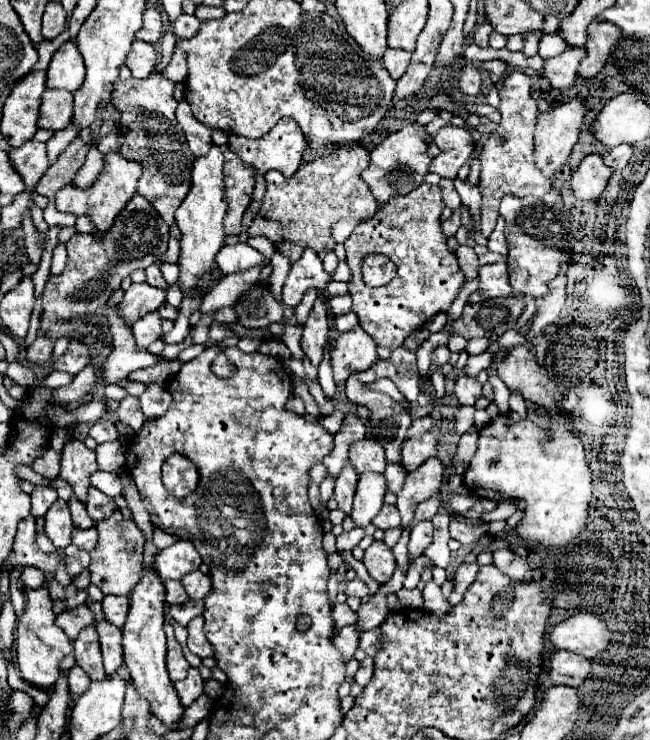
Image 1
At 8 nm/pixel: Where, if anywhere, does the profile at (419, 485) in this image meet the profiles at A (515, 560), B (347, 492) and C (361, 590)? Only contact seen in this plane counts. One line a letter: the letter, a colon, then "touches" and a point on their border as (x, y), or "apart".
A: apart
B: apart
C: apart

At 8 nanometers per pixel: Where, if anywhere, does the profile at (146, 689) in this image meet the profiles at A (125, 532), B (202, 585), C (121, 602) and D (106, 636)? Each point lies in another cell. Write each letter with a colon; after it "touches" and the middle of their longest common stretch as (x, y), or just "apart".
A: touches (136, 584)
B: apart
C: touches (127, 613)
D: touches (122, 647)

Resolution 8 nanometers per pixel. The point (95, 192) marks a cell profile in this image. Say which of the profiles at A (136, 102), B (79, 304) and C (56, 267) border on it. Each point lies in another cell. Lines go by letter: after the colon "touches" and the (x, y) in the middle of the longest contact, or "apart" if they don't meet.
A: touches (138, 163)
B: touches (117, 215)
C: apart

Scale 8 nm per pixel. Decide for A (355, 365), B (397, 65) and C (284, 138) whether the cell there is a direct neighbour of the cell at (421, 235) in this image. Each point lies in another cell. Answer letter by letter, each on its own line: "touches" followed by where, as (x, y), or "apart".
A: touches (368, 334)
B: apart
C: apart

